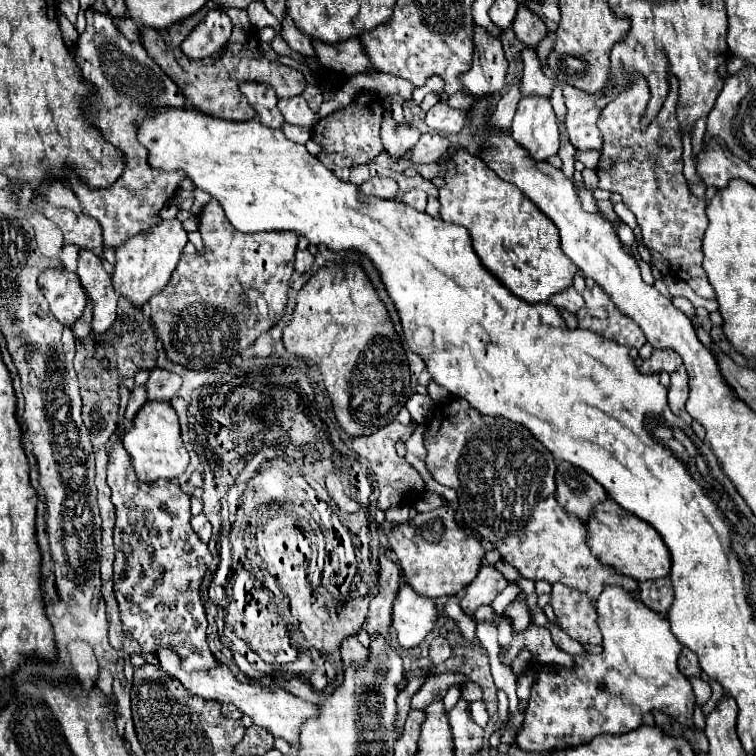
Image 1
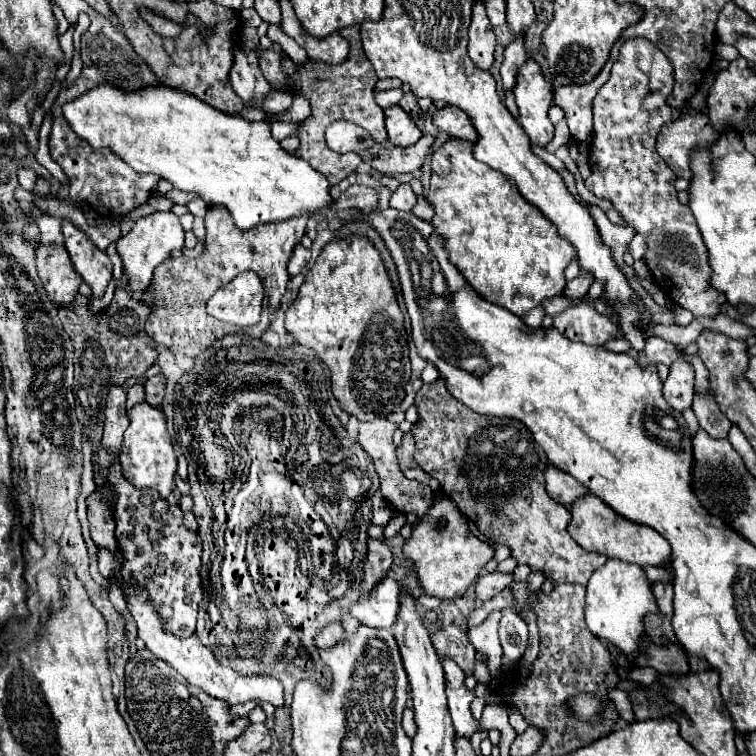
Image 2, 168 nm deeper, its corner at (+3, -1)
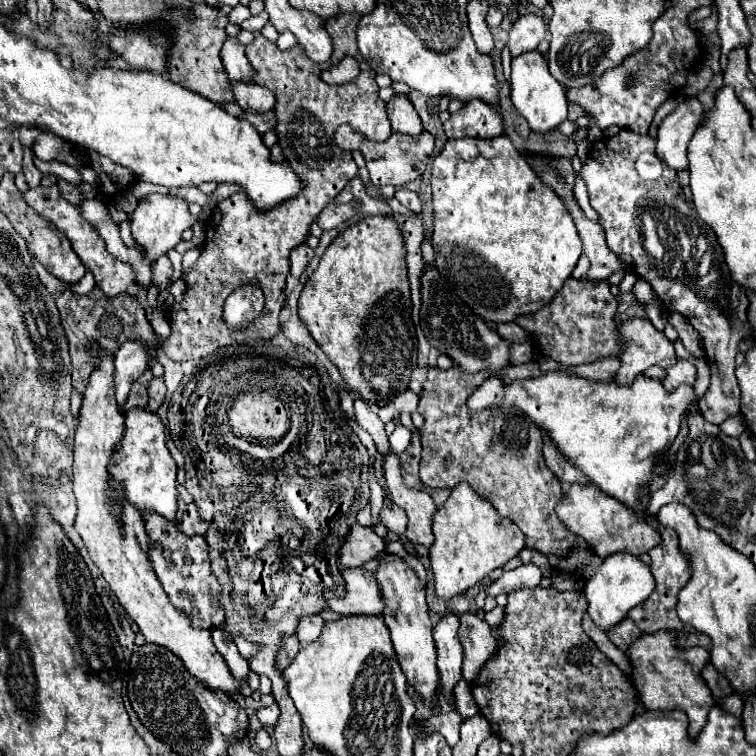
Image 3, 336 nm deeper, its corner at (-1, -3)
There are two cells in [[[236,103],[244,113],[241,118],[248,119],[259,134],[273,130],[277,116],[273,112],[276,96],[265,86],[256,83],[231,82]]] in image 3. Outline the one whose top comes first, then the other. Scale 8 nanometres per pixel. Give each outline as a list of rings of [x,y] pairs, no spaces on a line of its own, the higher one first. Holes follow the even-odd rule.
[[[231,82],[236,103],[248,113],[266,113],[274,110],[276,96],[265,86],[256,83]]]
[[[273,111],[266,113],[248,113],[245,112],[241,118],[248,119],[250,124],[258,130],[259,134],[264,135],[265,132],[273,130],[277,125],[277,116]]]

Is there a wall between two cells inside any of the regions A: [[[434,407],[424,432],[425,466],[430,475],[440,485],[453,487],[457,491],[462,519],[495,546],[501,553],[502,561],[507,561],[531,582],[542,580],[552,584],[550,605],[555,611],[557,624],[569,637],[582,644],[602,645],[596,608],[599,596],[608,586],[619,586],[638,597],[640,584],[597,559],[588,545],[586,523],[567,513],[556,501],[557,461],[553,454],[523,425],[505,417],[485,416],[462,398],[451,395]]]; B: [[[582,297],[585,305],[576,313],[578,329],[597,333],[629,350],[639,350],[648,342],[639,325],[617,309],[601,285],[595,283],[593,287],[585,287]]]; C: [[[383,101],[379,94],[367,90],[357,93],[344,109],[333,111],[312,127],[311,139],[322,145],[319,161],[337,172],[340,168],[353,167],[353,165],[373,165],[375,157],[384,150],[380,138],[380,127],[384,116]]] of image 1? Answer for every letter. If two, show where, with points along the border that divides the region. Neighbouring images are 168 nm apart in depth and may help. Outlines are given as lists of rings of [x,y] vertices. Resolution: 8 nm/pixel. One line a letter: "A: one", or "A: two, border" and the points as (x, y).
A: two, border (552, 584), (554, 582), (561, 582), (568, 588), (582, 592), (595, 602)
B: one
C: one

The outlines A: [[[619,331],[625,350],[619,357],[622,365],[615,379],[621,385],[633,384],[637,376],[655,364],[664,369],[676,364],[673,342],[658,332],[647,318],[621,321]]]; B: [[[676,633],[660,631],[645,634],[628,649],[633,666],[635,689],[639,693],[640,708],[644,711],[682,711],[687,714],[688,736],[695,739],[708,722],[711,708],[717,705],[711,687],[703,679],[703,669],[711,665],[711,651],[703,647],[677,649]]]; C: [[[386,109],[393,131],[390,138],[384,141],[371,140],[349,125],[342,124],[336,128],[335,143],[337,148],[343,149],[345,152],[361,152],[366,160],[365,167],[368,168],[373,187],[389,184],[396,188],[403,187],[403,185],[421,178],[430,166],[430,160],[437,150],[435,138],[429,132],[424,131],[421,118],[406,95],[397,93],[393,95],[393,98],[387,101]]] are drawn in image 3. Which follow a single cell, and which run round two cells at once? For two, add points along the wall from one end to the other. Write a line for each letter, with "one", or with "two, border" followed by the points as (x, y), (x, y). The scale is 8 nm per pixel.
A: one
B: one
C: two, border (423, 131), (414, 136), (398, 131), (393, 132)

